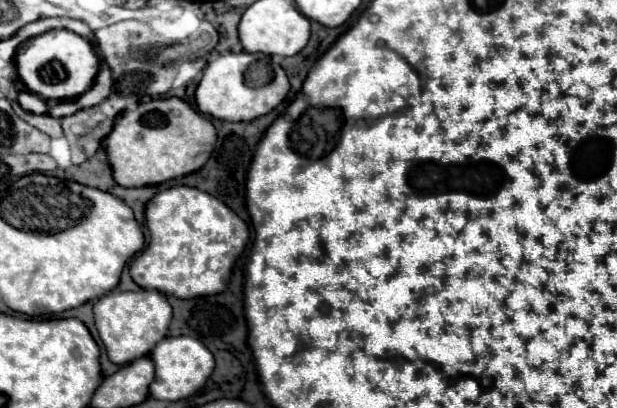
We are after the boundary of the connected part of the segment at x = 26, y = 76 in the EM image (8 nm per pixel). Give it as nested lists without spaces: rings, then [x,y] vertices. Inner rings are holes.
[[[52,29],[24,41],[18,47],[16,57],[16,69],[24,85],[44,99],[74,99],[82,95],[92,87],[100,63],[92,43],[68,29]]]

